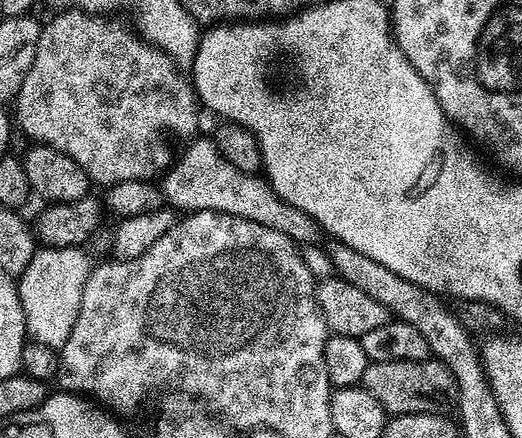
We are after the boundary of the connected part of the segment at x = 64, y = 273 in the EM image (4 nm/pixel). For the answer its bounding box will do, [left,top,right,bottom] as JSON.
[17,247,92,350]

